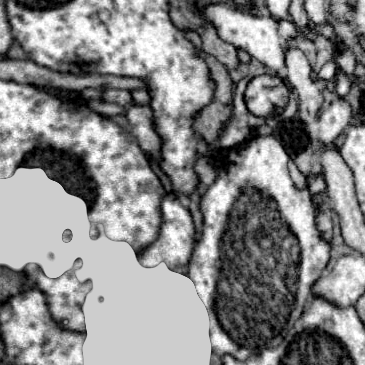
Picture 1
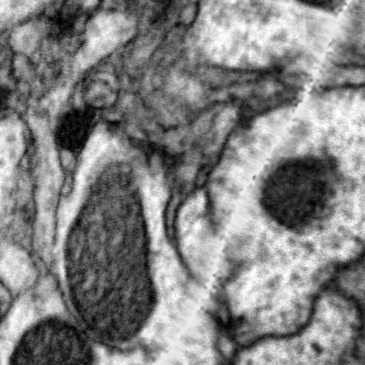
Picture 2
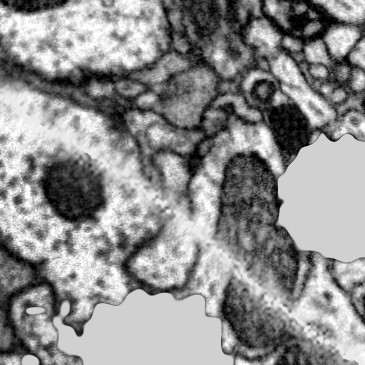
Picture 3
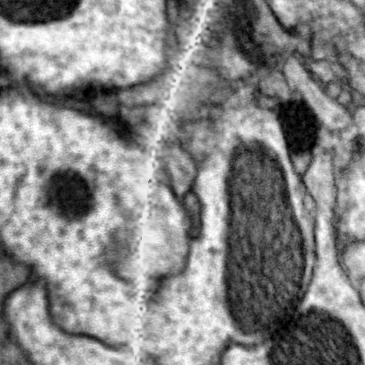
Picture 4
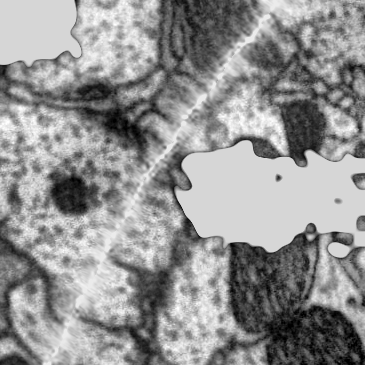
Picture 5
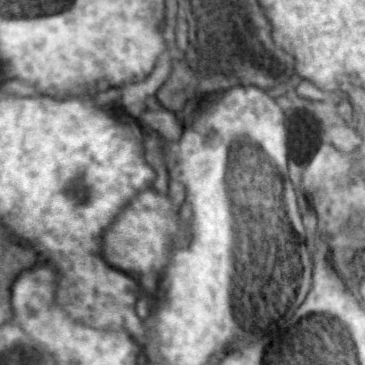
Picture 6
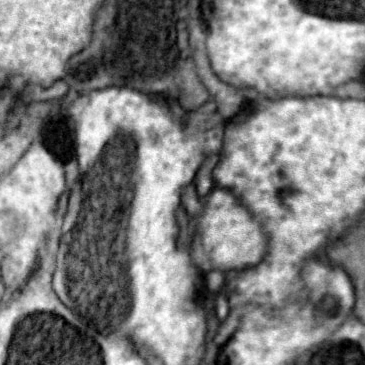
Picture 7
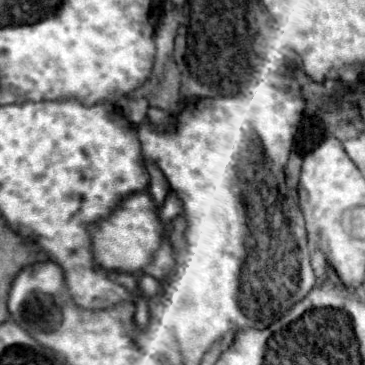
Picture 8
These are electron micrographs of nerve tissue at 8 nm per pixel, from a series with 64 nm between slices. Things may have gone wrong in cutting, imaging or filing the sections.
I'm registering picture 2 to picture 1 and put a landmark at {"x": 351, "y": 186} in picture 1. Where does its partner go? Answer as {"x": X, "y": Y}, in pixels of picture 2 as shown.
{"x": 17, "y": 180}

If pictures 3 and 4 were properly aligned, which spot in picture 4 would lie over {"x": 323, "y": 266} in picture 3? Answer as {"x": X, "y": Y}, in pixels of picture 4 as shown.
{"x": 331, "y": 263}

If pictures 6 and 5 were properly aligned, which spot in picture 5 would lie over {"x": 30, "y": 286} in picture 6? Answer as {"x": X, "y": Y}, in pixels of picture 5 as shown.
{"x": 26, "y": 292}

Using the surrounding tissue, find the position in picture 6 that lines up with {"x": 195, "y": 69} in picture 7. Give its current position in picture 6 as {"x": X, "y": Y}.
{"x": 169, "y": 69}

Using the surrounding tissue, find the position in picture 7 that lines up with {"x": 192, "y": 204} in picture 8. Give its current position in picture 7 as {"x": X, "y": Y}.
{"x": 172, "y": 198}

